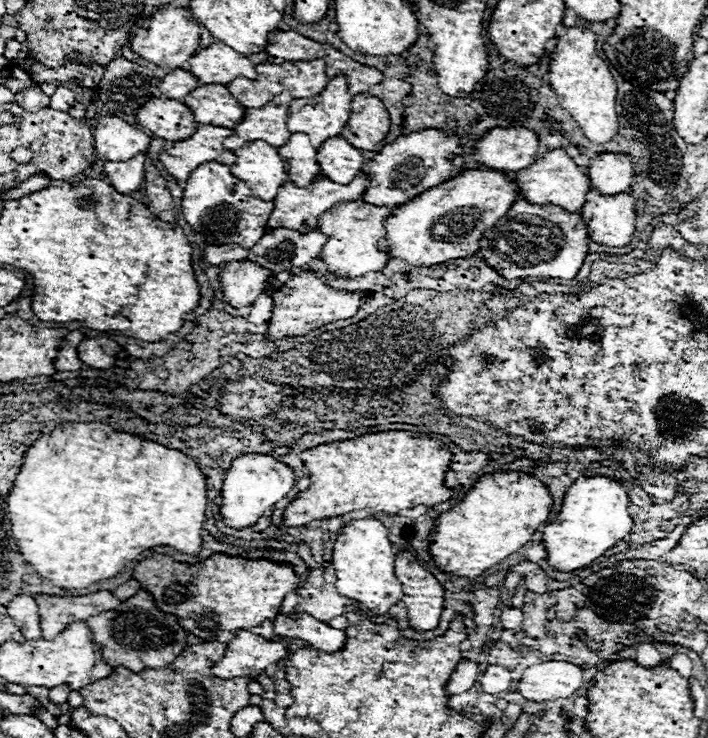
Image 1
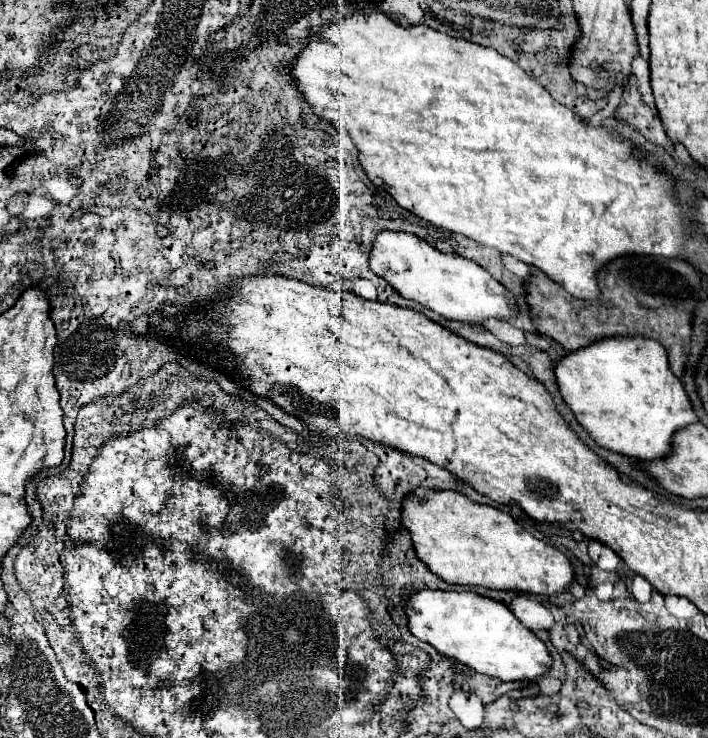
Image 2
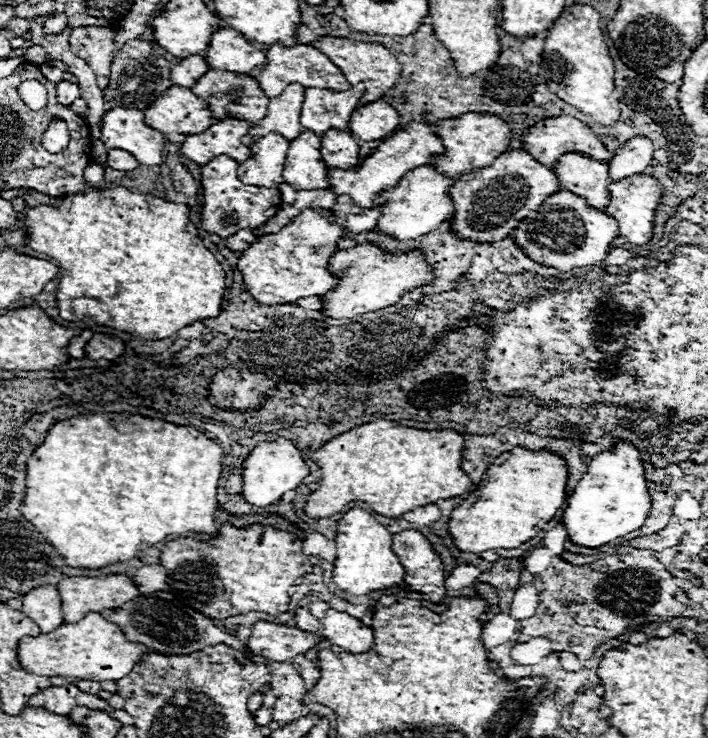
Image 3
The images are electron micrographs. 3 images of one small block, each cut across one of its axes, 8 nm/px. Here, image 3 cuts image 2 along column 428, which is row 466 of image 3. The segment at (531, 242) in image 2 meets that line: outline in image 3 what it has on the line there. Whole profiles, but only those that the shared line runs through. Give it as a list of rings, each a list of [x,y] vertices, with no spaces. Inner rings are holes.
[[[96,412],[96,414],[78,414],[74,418],[60,420],[60,424],[54,424],[52,430],[46,434],[44,442],[34,450],[34,454],[28,458],[26,468],[26,500],[22,504],[22,514],[26,520],[30,520],[48,540],[50,544],[66,558],[66,562],[72,568],[102,568],[110,566],[114,562],[126,562],[130,558],[136,558],[138,552],[152,548],[154,544],[162,542],[170,534],[184,534],[188,530],[196,532],[216,532],[214,514],[218,510],[216,490],[222,474],[222,448],[214,440],[206,438],[206,434],[192,426],[180,426],[156,418],[144,418],[138,414],[124,414],[124,412]]]

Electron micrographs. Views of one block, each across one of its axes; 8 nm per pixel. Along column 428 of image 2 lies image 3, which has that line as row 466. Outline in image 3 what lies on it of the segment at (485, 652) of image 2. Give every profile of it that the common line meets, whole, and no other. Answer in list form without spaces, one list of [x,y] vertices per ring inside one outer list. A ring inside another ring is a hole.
[[[616,440],[610,450],[592,458],[588,472],[568,496],[562,522],[568,538],[578,546],[598,548],[628,532],[638,530],[652,508],[652,498],[646,484],[646,470],[638,448],[632,442]]]

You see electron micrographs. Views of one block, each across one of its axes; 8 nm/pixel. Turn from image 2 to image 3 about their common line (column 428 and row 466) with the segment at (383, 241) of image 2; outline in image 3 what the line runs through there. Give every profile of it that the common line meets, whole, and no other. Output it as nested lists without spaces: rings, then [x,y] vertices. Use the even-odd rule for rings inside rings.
[[[278,438],[274,442],[260,442],[250,452],[250,456],[246,458],[246,464],[242,468],[242,478],[244,478],[242,496],[254,506],[268,506],[268,504],[280,500],[284,492],[298,488],[298,484],[308,474],[310,474],[310,468],[292,440]]]

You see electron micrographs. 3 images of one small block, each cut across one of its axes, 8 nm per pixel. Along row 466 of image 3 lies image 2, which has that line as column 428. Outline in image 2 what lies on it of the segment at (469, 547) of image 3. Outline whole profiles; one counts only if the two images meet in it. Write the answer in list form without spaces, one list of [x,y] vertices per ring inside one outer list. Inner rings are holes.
[[[416,488],[412,490],[410,494],[406,494],[406,498],[402,500],[402,526],[408,530],[410,538],[412,538],[412,546],[416,550],[416,556],[418,560],[426,562],[426,566],[438,574],[438,578],[442,578],[444,582],[448,584],[458,584],[458,586],[482,586],[482,588],[490,588],[490,590],[512,590],[512,592],[532,592],[532,594],[560,594],[568,588],[568,584],[574,580],[574,570],[572,570],[572,564],[570,560],[560,552],[556,550],[554,546],[550,544],[544,544],[542,540],[534,538],[532,534],[528,534],[526,530],[520,530],[520,524],[506,512],[494,508],[494,506],[488,506],[488,504],[478,504],[478,502],[472,502],[468,496],[460,494],[460,492],[452,492],[452,490],[426,490],[426,488]]]

